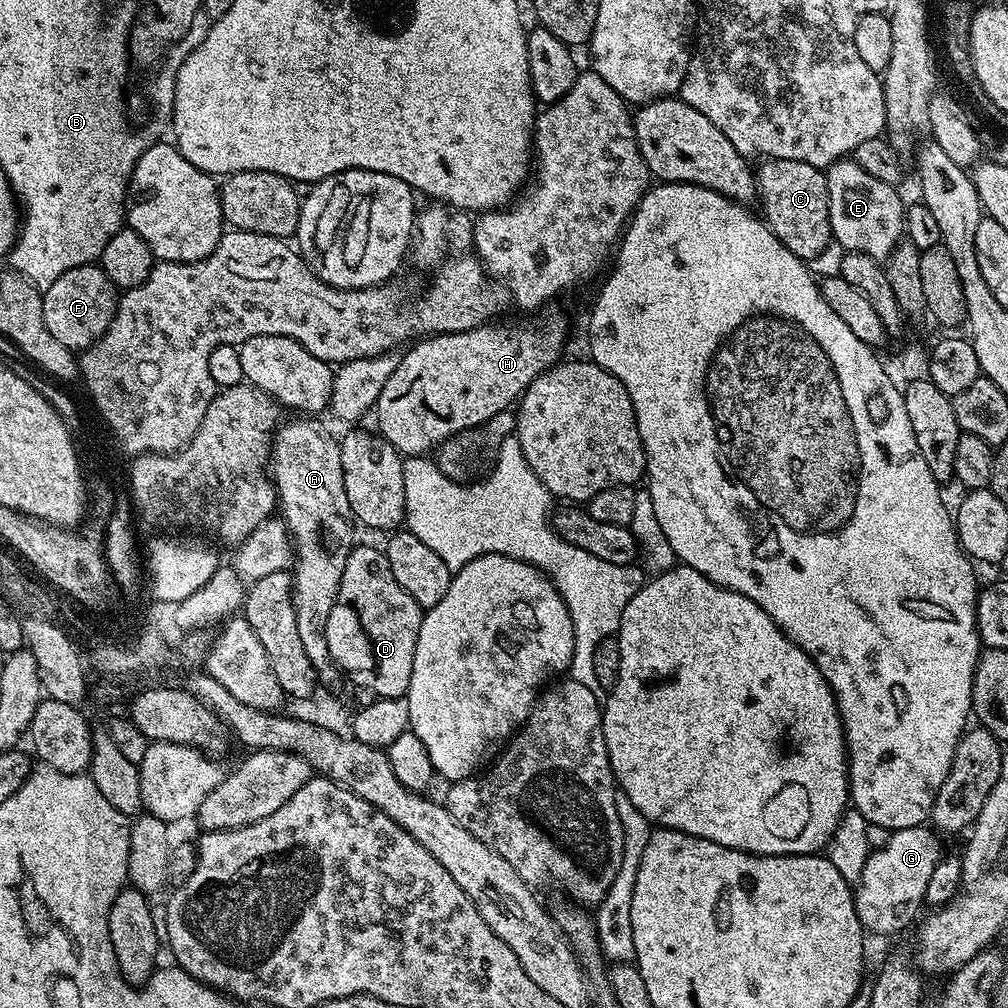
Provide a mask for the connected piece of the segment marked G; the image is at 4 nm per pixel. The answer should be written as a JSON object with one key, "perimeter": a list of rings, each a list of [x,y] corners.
{"perimeter":[[[931,827],[897,828],[889,836],[892,837],[877,852],[876,849],[869,851],[868,861],[862,870],[862,878],[854,886],[858,918],[865,933],[877,932],[880,936],[892,936],[895,932],[910,927],[912,923],[913,925],[917,923],[916,915],[919,914],[920,908],[925,907],[924,895],[926,885],[930,883],[930,874],[934,874],[934,866],[938,866],[942,857],[941,837]]]}

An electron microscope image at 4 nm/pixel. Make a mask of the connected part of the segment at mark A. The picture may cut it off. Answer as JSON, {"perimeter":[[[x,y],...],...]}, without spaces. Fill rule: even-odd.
{"perimeter":[[[292,418],[288,425],[277,427],[270,453],[270,479],[276,485],[278,512],[284,521],[284,527],[294,549],[294,567],[291,569],[292,605],[294,618],[298,622],[298,634],[306,650],[306,658],[316,671],[317,681],[321,685],[335,685],[342,673],[326,646],[326,622],[330,610],[336,604],[338,586],[342,582],[342,570],[346,570],[346,558],[354,547],[352,524],[354,517],[347,501],[346,487],[343,485],[342,454],[337,437],[332,437],[316,418]]]}

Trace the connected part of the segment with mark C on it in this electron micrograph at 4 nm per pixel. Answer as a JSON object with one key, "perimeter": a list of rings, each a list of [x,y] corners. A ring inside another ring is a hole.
{"perimeter":[[[765,159],[761,164],[764,165],[755,169],[754,177],[758,204],[764,207],[763,219],[770,231],[778,238],[778,242],[782,242],[782,246],[786,246],[786,250],[790,250],[790,254],[794,254],[802,261],[813,262],[812,260],[818,259],[827,250],[828,244],[833,243],[825,173],[819,168],[797,160]]]}

